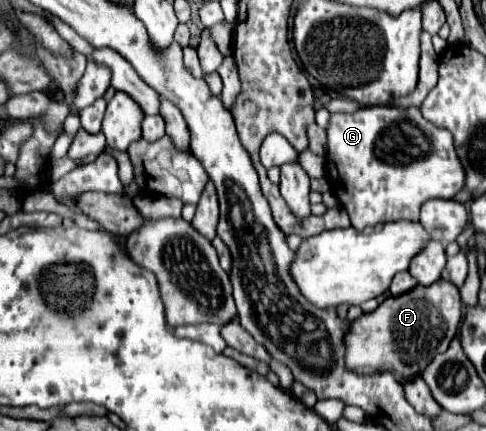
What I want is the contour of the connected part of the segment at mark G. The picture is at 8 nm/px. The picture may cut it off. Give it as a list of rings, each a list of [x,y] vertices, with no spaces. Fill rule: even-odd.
[[[373,106],[359,108],[351,114],[337,112],[331,114],[327,138],[327,170],[331,176],[331,188],[347,210],[351,226],[357,230],[375,226],[379,222],[419,222],[419,208],[423,202],[427,202],[429,198],[455,198],[455,194],[465,188],[465,170],[453,148],[453,136],[445,128],[433,126],[431,122],[425,124],[419,108]]]

